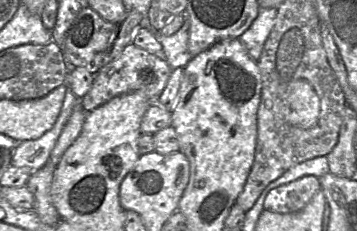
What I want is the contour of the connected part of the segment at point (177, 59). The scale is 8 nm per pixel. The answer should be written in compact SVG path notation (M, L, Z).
M186 17L181 29L172 36L163 36L160 32L153 32L157 41L164 51L163 59L170 65L172 70L183 68L192 59L188 52L190 23Z

